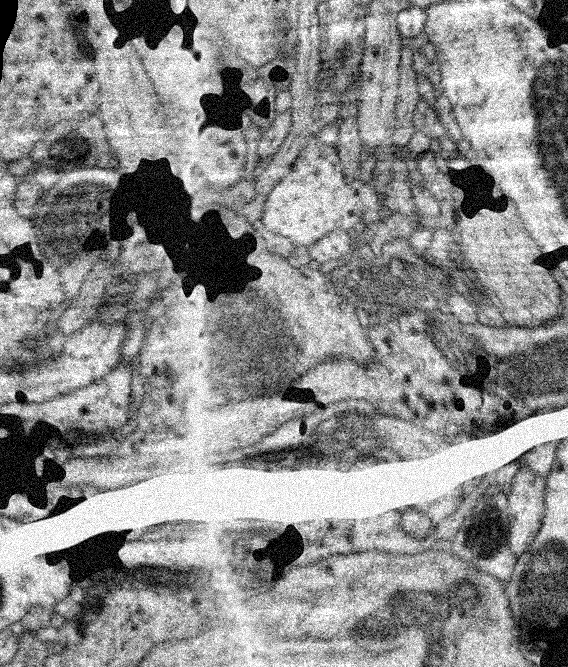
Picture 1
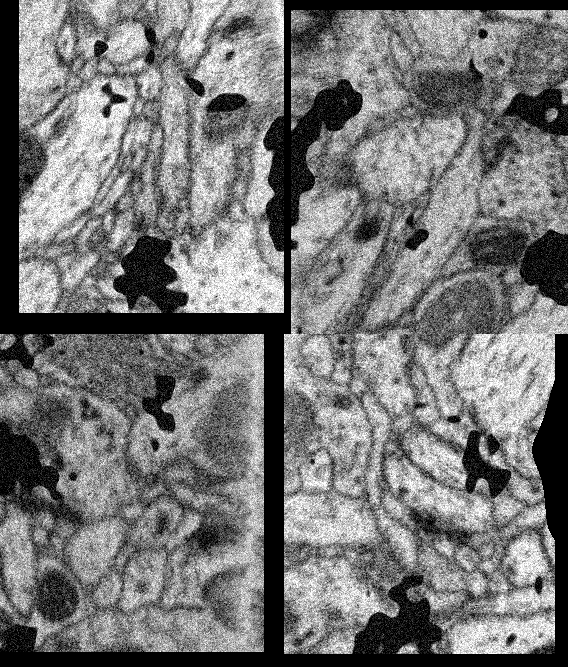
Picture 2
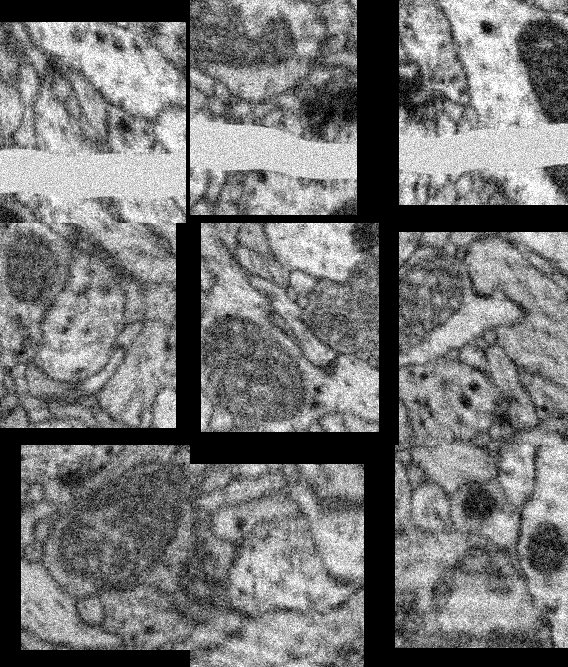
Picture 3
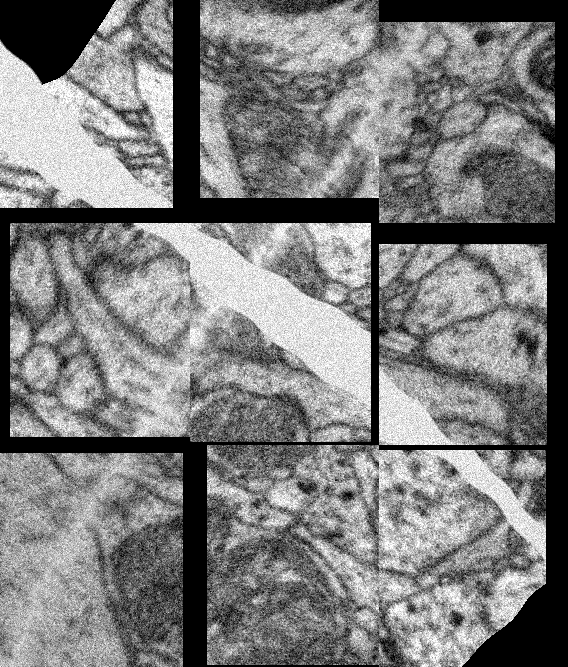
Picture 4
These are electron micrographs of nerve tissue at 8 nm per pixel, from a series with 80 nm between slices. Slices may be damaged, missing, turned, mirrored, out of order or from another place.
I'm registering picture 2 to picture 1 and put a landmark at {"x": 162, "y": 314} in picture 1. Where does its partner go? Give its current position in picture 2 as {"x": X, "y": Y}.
{"x": 350, "y": 395}

